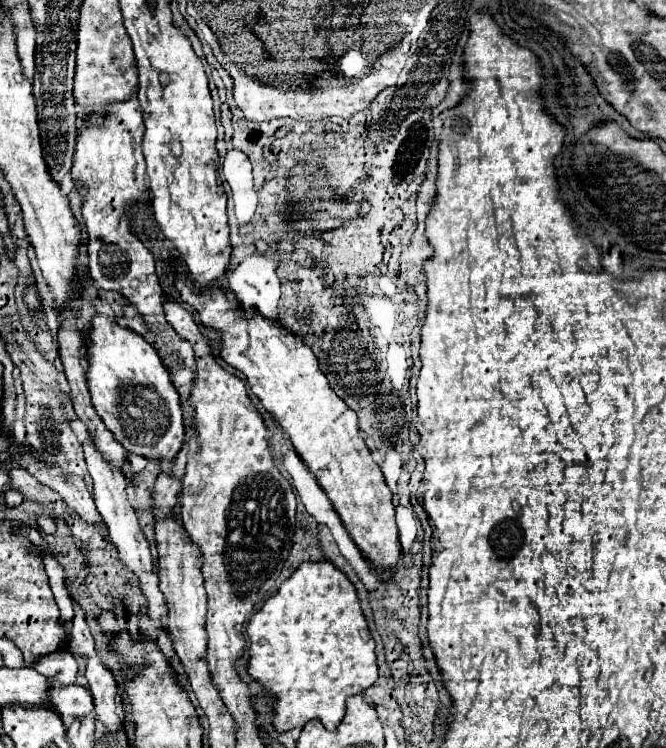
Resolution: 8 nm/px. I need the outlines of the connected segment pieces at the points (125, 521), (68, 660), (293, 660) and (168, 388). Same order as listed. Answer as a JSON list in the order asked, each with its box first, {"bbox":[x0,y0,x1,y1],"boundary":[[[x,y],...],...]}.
[{"bbox":[83,438,169,622],"boundary":[[[87,438],[83,442],[83,452],[85,452],[85,460],[87,460],[87,468],[89,468],[89,474],[93,478],[93,496],[95,496],[95,504],[97,504],[97,510],[99,514],[103,516],[107,528],[109,528],[109,538],[111,542],[115,544],[117,552],[119,552],[119,558],[121,562],[137,576],[139,580],[139,590],[141,594],[145,596],[147,600],[147,616],[153,620],[153,622],[167,622],[169,618],[169,608],[165,608],[165,598],[157,586],[159,578],[153,570],[153,558],[151,558],[151,552],[149,552],[149,542],[143,534],[143,530],[139,528],[139,520],[137,520],[137,512],[133,510],[133,506],[129,504],[127,500],[127,480],[125,476],[121,474],[121,470],[109,466],[99,452],[95,452],[93,448],[93,442],[91,438]]]},{"bbox":[35,650,77,684],"boundary":[[[57,650],[35,662],[35,668],[47,678],[53,678],[61,684],[73,684],[77,678],[77,662],[67,650]]]},{"bbox":[247,562,377,732],"boundary":[[[303,562],[277,594],[251,616],[247,634],[251,638],[249,674],[263,684],[267,694],[277,698],[273,726],[279,732],[305,726],[313,718],[319,718],[327,730],[335,730],[345,716],[347,698],[365,692],[377,680],[375,640],[367,628],[355,586],[333,562]]]},{"bbox":[87,314,185,462],"boundary":[[[97,314],[87,348],[87,386],[93,406],[105,426],[115,434],[115,440],[131,454],[157,462],[175,460],[185,442],[181,400],[153,344],[133,330],[111,322],[105,314]]]}]

